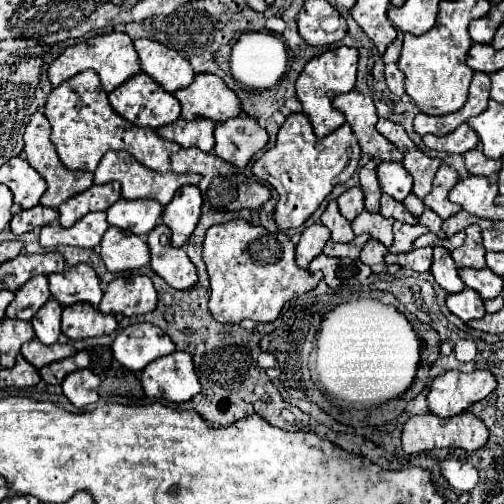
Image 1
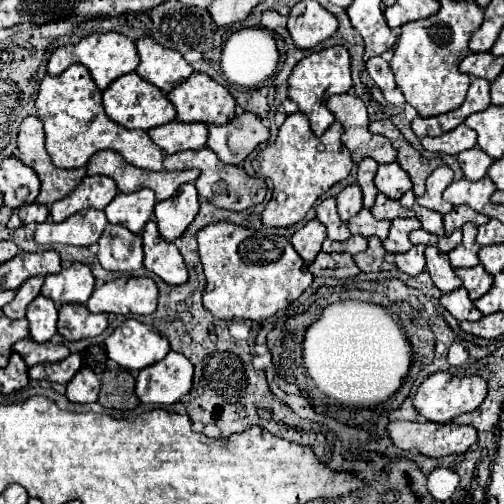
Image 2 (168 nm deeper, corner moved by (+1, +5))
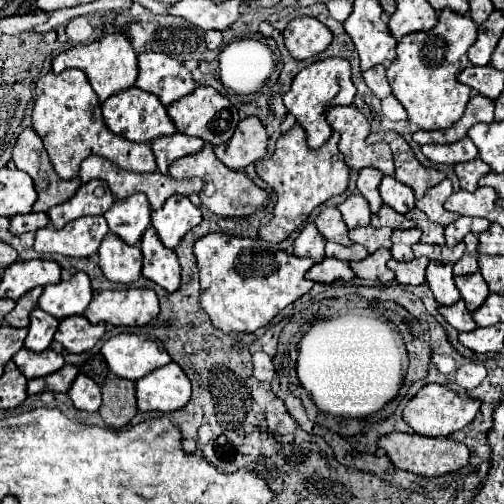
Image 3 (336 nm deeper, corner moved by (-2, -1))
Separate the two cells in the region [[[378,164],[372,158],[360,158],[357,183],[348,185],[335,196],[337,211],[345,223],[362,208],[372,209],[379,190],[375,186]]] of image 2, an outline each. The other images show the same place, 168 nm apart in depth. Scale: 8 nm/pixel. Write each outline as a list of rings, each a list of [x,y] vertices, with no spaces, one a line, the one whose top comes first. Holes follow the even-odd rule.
[[[360,158],[357,183],[363,193],[363,208],[372,209],[379,190],[375,186],[378,164],[372,158]]]
[[[358,183],[348,185],[342,192],[335,196],[337,211],[345,223],[356,216],[363,208],[363,193]]]

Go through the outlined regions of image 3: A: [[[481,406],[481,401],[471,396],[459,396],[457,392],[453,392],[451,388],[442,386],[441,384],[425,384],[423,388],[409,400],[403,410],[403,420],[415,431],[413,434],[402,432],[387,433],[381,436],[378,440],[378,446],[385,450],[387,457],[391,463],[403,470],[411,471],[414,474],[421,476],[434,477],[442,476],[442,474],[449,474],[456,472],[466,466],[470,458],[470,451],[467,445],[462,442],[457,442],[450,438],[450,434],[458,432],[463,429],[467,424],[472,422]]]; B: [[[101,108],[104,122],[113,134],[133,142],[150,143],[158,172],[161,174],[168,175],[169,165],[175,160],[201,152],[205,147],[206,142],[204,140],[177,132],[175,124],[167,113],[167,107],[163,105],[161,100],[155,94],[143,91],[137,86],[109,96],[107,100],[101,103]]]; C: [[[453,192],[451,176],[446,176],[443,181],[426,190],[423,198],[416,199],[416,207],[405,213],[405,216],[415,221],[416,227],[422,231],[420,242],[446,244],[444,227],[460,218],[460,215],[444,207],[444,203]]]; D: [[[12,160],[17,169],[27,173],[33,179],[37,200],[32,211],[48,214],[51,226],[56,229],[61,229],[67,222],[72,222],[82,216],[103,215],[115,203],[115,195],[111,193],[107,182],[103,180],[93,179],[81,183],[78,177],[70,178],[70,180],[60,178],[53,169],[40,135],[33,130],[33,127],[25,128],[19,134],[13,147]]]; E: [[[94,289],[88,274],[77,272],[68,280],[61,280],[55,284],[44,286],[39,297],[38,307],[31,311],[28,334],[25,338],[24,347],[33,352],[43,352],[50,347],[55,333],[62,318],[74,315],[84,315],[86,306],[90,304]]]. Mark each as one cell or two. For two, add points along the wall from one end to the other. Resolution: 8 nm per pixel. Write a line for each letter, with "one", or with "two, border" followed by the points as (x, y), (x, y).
A: two, border (415, 433), (432, 437), (449, 437)
B: two, border (176, 132), (160, 135), (149, 142)
C: two, border (415, 207), (418, 207), (430, 219), (438, 222), (443, 227)
D: two, border (82, 183), (68, 199), (53, 205), (46, 213)
E: two, border (38, 307), (50, 313), (59, 321)

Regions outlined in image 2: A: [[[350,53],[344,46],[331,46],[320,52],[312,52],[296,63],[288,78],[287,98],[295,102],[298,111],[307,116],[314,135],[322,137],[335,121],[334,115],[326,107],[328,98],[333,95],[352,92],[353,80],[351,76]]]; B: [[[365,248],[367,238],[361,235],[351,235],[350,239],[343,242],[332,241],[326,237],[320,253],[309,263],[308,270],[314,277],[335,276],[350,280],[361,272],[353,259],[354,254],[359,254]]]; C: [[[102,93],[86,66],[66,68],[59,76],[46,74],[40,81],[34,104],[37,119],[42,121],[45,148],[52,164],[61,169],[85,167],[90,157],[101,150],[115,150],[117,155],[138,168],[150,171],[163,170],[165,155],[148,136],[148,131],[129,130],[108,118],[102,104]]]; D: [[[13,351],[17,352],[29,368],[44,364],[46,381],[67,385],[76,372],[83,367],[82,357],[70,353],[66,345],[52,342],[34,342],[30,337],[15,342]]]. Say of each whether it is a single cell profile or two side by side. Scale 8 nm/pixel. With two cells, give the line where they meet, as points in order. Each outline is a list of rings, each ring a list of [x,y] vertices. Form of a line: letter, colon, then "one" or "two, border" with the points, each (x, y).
A: one
B: two, border (321, 251), (347, 252), (353, 256)
C: one
D: two, border (71, 353), (64, 359), (44, 364)

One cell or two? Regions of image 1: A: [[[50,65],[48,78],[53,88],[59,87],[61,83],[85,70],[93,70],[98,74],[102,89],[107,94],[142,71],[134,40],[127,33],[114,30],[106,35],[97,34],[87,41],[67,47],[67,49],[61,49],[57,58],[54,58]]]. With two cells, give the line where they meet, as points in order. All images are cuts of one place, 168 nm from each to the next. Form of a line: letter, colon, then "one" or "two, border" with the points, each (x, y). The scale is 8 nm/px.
A: one

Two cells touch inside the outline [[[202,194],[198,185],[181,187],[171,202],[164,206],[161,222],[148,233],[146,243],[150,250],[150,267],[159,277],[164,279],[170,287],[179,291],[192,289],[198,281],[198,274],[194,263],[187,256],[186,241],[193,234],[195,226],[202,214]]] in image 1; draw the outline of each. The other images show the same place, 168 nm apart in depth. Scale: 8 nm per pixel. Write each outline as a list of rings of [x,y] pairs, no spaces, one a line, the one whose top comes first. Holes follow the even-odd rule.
[[[186,185],[164,206],[161,221],[171,230],[171,246],[185,247],[201,217],[203,203],[198,185]]]
[[[161,221],[148,233],[146,243],[150,250],[150,267],[170,287],[179,291],[192,289],[198,281],[194,263],[185,247],[171,246],[171,230]]]

